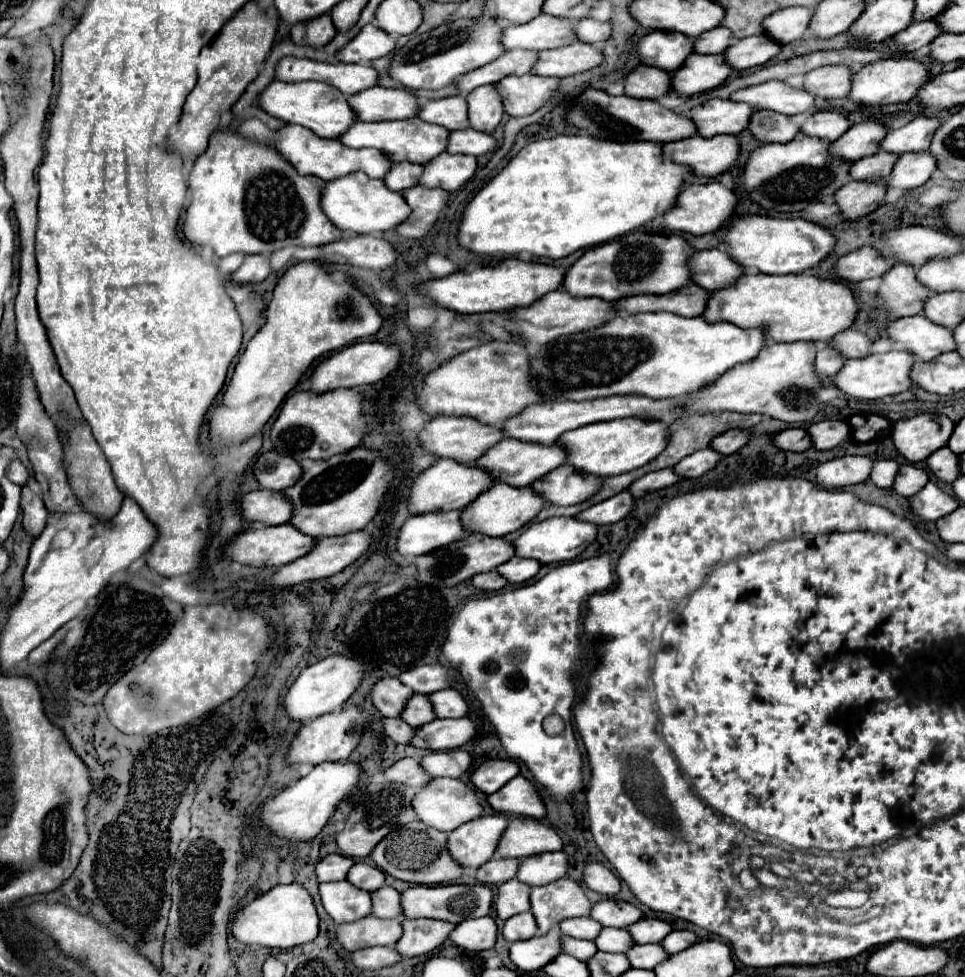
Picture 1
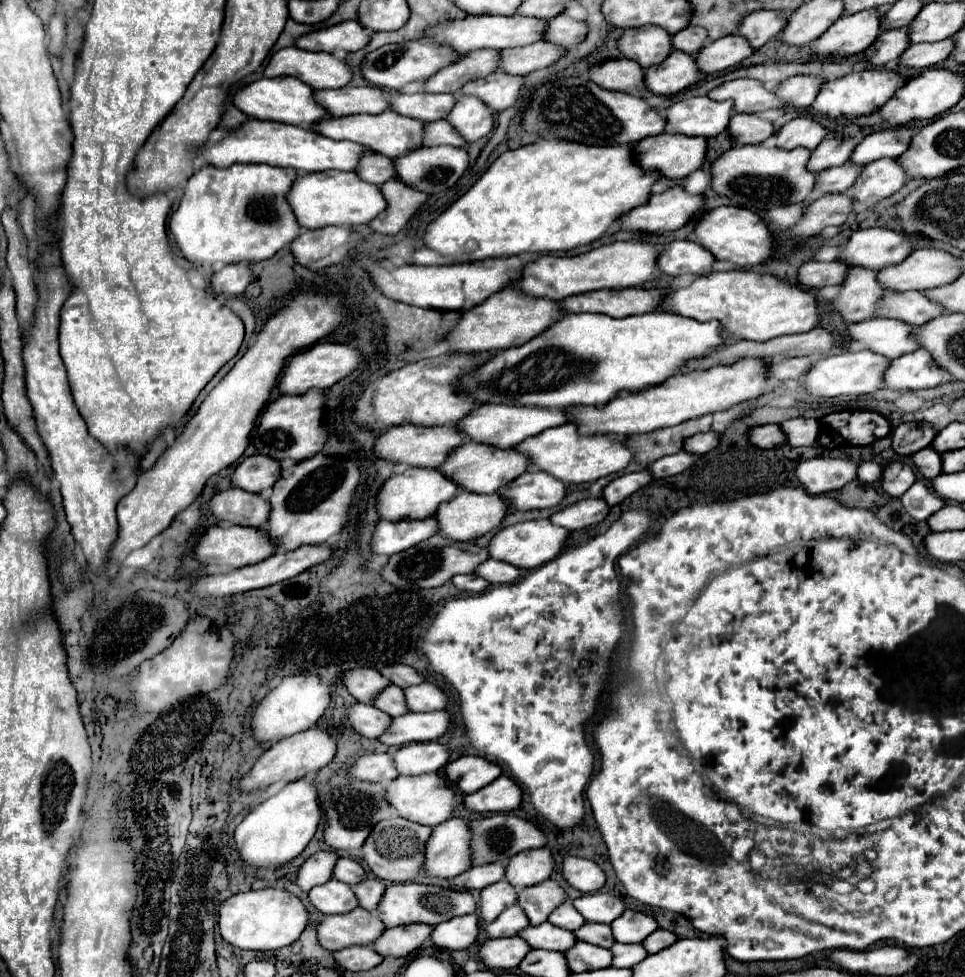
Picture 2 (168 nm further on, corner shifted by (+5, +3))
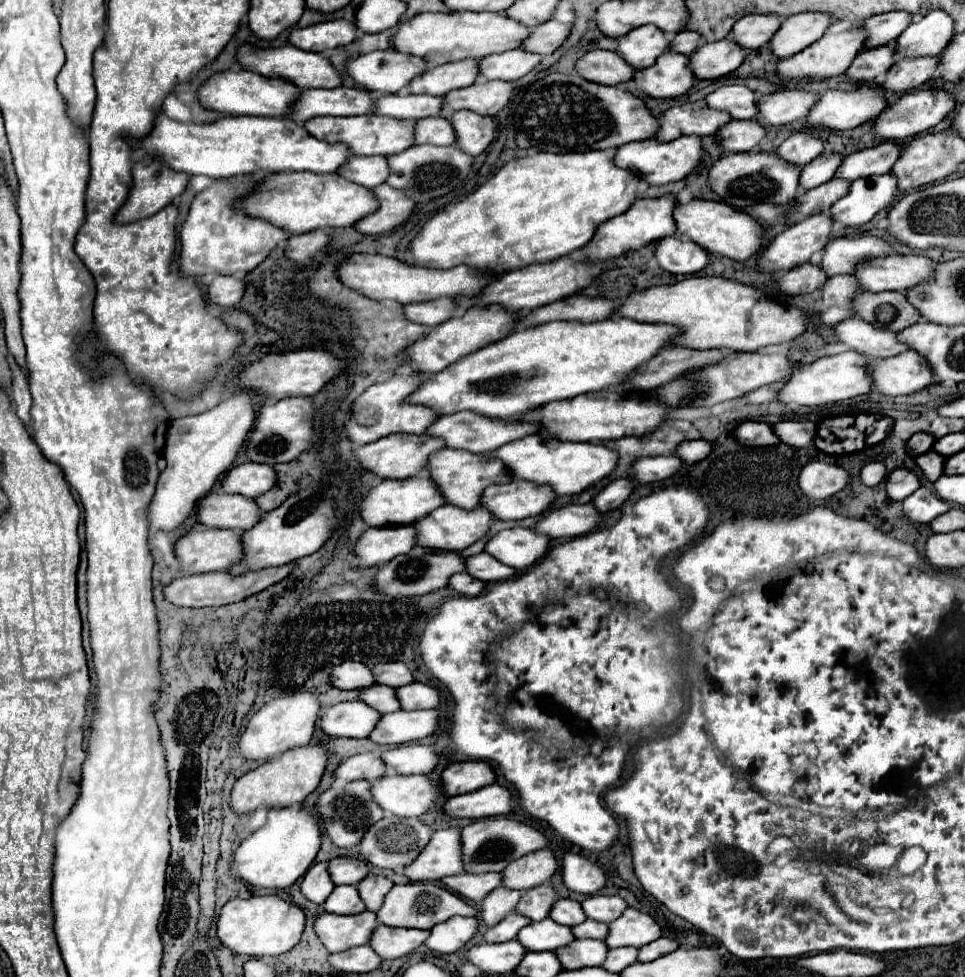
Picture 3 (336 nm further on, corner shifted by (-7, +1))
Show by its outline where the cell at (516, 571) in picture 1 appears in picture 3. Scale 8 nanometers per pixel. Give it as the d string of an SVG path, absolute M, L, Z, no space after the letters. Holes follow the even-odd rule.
M480 552L476 556L470 556L466 560L466 570L470 576L476 576L478 580L484 580L488 584L494 584L500 580L510 580L516 574L514 568L502 564L500 560L496 560L488 552Z

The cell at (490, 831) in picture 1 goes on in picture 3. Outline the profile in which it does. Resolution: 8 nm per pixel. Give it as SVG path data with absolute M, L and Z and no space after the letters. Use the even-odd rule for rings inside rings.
M460 828L436 830L428 848L404 868L404 874L412 882L422 880L442 880L444 876L456 876L464 872L462 852L460 852Z

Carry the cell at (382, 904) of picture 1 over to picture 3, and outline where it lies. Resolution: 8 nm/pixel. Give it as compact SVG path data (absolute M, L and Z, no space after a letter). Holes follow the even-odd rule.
M368 874L360 884L358 884L358 892L360 898L364 900L366 908L372 912L380 910L380 904L384 902L384 896L388 894L388 890L394 886L392 880L388 880L386 876L374 876Z

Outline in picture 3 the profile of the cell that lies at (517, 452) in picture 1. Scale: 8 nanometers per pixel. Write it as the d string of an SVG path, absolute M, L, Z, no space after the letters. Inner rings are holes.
M444 448L432 454L426 470L436 482L438 490L444 494L448 504L456 504L468 510L480 504L480 492L484 492L488 484L504 484L508 480L508 472L504 472L504 464L500 464L500 460L492 460L492 458L484 458L482 454L452 450L452 448Z

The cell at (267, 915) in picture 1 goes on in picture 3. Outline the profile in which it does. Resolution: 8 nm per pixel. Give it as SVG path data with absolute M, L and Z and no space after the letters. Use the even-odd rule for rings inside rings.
M274 894L250 896L230 900L218 918L218 938L236 954L244 956L278 956L292 950L304 932L306 914L292 902L286 902Z

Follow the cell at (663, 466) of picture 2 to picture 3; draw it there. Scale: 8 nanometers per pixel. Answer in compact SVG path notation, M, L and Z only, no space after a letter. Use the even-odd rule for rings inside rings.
M676 454L674 456L642 458L642 460L636 460L636 464L630 472L630 478L634 482L640 482L640 484L660 482L660 480L666 480L666 478L674 476L682 466L684 466L684 462Z

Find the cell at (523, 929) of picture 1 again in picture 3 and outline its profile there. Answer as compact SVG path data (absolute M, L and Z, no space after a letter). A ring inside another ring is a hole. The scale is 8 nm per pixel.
M512 912L508 914L502 922L498 922L496 926L488 928L488 932L484 934L484 940L486 942L508 942L508 940L514 940L516 934L528 926L532 920L524 920L524 916Z

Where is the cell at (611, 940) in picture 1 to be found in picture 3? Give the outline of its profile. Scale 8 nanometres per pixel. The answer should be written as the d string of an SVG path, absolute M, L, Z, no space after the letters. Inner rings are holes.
M586 920L578 926L572 928L574 938L594 938L594 940L606 940L608 936L608 924L596 922L596 920Z

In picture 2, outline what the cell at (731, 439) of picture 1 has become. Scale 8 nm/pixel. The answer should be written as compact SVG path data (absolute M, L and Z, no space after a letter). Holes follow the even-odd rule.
M706 432L706 434L694 434L692 438L688 438L688 440L684 442L684 452L702 456L702 454L710 452L712 448L716 448L718 442L720 442L720 436L718 436L718 434L712 434L712 432Z

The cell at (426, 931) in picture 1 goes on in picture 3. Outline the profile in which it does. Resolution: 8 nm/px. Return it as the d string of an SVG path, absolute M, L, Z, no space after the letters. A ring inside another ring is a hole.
M380 924L376 934L370 938L370 946L376 950L380 958L402 958L420 948L430 930L408 930L408 928L388 928Z

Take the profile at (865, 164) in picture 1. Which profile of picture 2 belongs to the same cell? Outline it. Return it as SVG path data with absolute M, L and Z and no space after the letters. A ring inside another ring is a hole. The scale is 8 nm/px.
M846 162L844 166L828 168L816 176L816 194L844 194L850 190L852 182L856 180L856 174L860 174L862 166L856 166L852 162Z

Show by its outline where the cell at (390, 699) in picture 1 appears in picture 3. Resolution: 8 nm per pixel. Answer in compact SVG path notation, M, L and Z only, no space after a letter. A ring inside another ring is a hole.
M344 662L334 666L330 682L340 690L364 690L376 684L372 670L360 662Z

